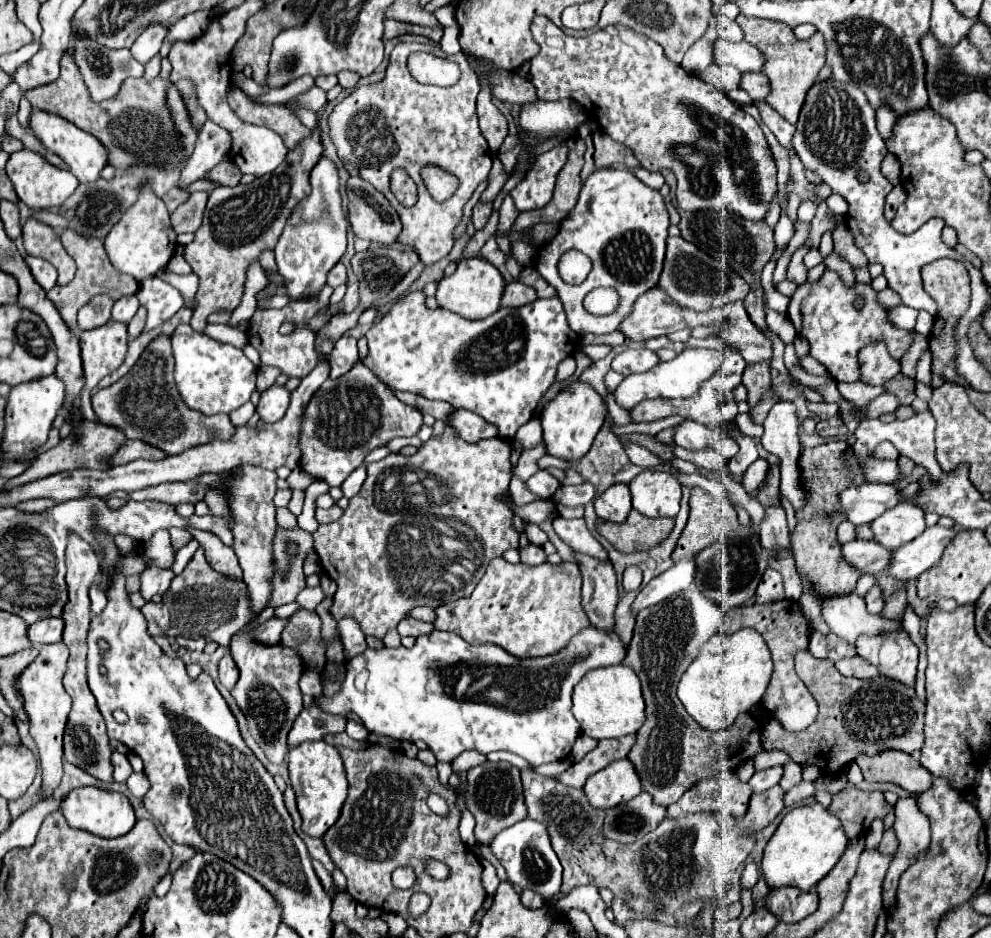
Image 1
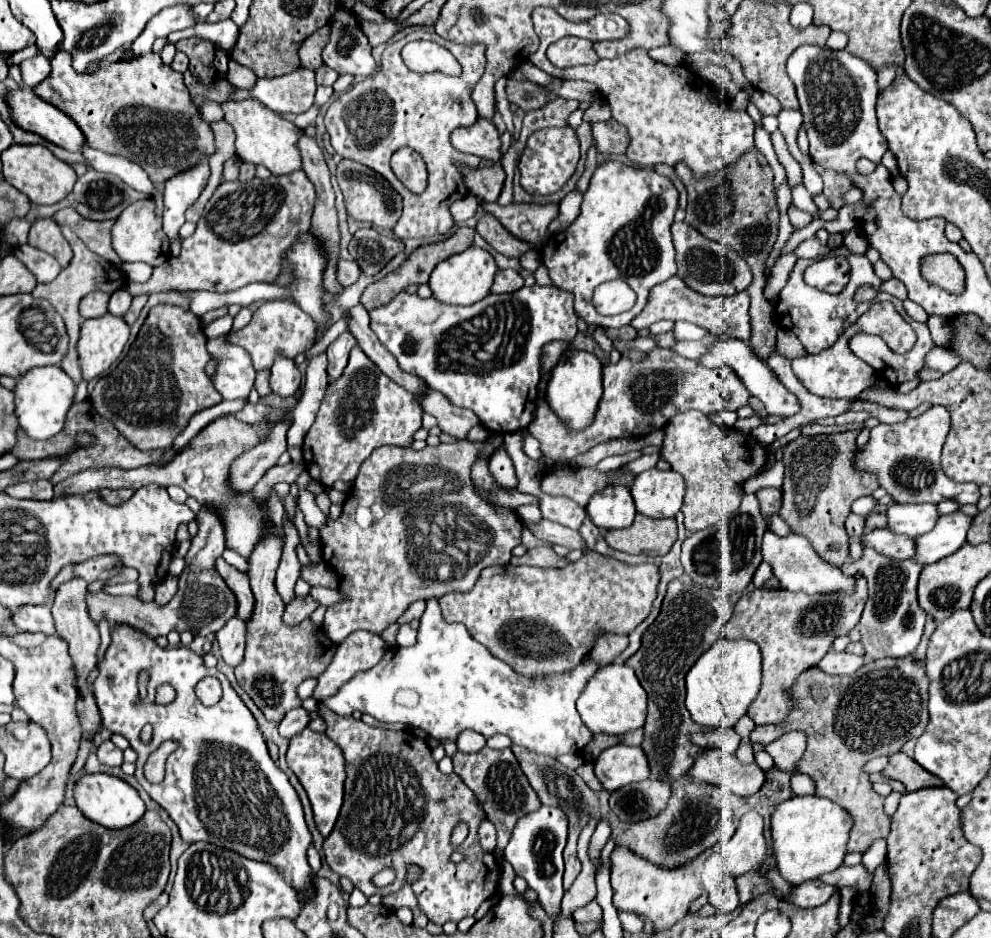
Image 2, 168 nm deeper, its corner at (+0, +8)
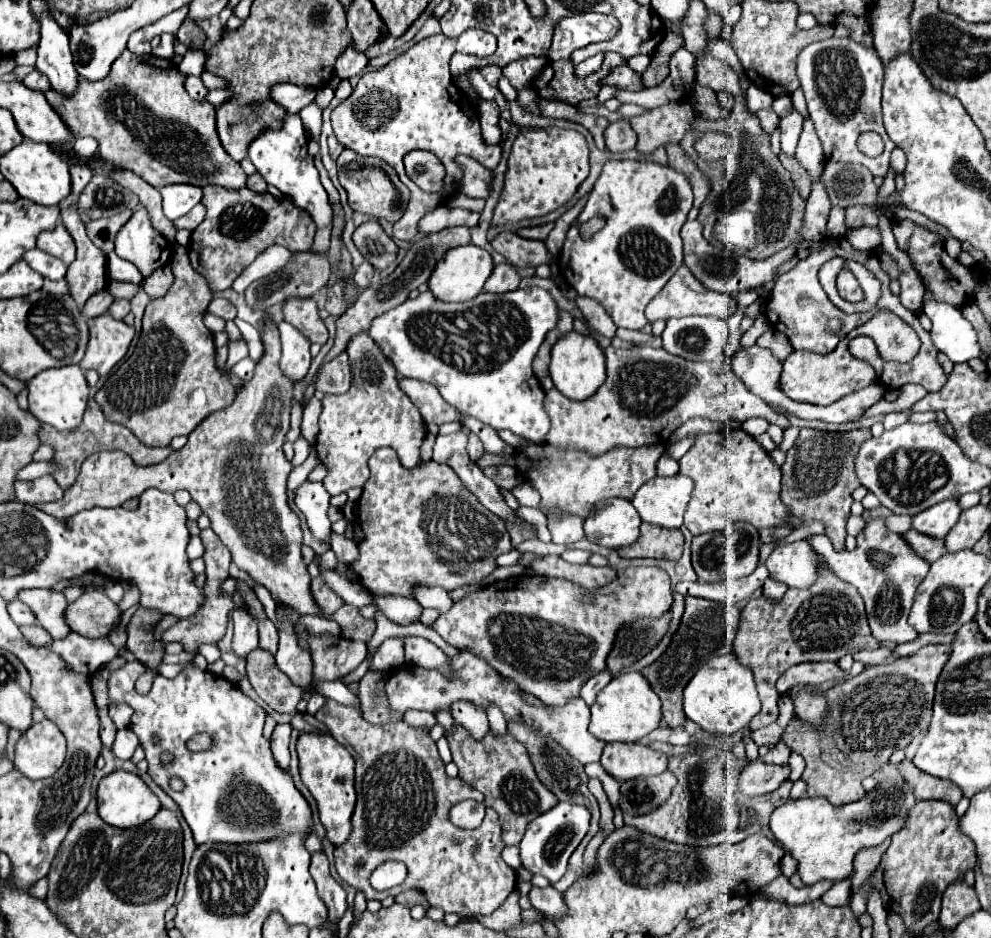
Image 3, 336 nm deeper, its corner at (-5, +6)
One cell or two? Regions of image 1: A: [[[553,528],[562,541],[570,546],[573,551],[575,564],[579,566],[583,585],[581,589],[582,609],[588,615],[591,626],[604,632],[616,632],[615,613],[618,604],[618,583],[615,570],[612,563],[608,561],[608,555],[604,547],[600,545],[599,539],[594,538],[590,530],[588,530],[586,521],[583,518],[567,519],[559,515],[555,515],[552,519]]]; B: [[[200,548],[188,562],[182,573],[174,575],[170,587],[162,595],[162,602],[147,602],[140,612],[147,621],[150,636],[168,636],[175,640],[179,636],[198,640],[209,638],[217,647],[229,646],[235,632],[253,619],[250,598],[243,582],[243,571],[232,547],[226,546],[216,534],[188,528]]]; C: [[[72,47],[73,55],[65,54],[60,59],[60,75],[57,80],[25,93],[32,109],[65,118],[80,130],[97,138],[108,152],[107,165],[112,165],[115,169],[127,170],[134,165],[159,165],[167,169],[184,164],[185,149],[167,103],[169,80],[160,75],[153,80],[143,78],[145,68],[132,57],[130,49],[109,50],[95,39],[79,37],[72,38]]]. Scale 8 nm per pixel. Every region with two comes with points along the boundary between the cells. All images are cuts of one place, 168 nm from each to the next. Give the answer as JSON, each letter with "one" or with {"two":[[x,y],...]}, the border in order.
{"A":{"two":[[573,552],[580,551],[607,561]]},"B":{"two":[[200,548],[204,552],[206,561],[214,569],[231,579],[242,581]]},"C":{"two":[[73,55],[93,101],[113,97],[119,86],[130,76],[142,77]]}}

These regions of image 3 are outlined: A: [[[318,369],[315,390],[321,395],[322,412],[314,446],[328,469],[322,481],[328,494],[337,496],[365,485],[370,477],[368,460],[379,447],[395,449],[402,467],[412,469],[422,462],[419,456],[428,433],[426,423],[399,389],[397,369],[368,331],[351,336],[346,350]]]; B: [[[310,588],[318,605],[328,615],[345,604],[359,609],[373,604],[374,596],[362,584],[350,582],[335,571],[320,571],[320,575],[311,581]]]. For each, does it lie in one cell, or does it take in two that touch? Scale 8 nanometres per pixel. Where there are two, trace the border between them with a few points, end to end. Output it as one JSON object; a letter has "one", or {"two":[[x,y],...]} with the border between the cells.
{"A":{"two":[[345,351],[351,375],[349,389],[342,393],[328,393],[321,396]]},"B":{"two":[[319,575],[332,589],[345,603]]}}

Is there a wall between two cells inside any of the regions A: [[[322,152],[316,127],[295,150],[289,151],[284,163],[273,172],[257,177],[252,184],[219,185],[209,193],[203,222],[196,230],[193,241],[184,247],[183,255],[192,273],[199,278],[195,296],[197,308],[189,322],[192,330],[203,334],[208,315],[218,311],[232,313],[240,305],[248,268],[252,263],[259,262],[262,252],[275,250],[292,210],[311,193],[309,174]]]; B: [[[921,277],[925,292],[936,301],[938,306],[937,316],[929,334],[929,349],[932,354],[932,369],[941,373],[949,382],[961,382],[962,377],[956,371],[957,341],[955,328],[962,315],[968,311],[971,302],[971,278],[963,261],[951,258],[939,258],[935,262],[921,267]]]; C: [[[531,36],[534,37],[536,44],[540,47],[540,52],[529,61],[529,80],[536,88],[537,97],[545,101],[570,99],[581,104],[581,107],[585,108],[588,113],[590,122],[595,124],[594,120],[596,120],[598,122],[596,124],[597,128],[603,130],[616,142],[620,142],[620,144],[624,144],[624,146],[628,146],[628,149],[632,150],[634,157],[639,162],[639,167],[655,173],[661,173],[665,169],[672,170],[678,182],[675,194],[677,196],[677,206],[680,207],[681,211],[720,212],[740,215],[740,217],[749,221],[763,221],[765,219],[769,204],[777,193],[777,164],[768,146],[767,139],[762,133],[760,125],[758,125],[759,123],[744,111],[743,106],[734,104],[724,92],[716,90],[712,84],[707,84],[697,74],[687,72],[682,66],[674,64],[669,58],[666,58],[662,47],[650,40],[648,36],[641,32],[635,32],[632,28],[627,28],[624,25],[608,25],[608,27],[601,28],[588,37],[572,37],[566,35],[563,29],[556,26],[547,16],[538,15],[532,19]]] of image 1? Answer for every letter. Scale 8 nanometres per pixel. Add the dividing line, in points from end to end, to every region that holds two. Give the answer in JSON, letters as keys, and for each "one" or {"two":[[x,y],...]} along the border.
{"A":"one","B":"one","C":"one"}

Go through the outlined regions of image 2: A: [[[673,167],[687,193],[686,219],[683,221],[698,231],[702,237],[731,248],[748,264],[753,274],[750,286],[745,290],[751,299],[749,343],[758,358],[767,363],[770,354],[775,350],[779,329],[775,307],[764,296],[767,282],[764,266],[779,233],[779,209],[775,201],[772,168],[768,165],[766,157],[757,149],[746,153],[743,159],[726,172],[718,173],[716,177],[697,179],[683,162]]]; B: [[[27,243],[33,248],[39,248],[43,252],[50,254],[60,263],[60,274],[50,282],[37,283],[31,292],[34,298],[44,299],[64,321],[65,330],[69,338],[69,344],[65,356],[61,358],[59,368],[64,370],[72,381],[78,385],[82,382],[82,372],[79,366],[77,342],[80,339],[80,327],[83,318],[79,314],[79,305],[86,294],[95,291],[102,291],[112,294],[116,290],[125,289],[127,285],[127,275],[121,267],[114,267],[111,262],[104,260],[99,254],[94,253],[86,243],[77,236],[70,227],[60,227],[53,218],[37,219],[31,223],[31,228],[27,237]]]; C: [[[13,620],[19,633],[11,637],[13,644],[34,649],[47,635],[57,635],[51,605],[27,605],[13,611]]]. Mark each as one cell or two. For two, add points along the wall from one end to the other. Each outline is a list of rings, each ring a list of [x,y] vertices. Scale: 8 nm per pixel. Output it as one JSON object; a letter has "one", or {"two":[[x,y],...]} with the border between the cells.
{"A":"one","B":{"two":[[61,227],[60,231],[72,250],[71,259],[67,266],[62,268]]},"C":{"two":[[19,631],[41,632],[46,635]]}}

